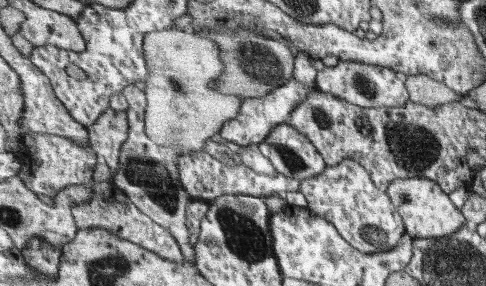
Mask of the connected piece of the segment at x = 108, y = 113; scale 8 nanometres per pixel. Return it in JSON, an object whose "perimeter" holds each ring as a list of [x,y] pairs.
{"perimeter":[[[106,109],[93,126],[86,127],[90,131],[90,143],[99,158],[110,165],[113,175],[120,166],[120,153],[123,144],[128,140],[130,125],[127,111]]]}

